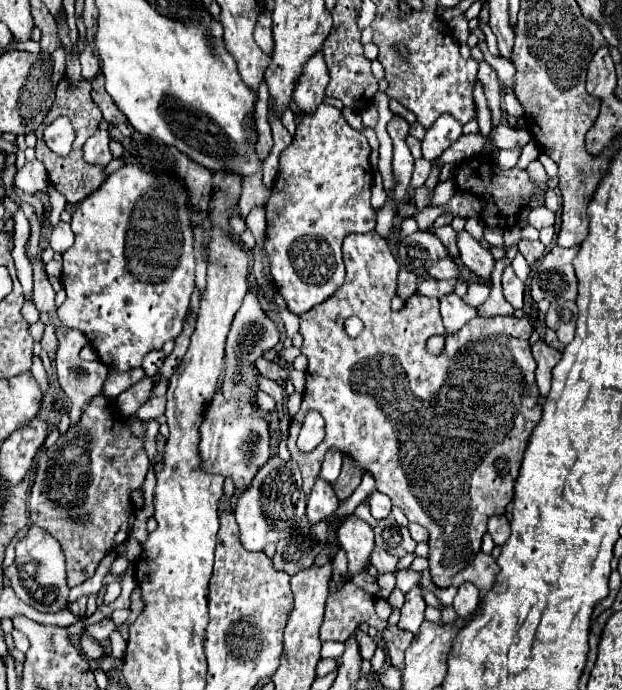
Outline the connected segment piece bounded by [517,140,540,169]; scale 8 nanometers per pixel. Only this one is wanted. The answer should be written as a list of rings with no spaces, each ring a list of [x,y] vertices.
[[[532,140],[523,147],[517,164],[520,168],[526,169],[532,161],[536,160],[539,157],[539,155],[540,151],[538,149],[538,146],[535,144],[535,141]]]

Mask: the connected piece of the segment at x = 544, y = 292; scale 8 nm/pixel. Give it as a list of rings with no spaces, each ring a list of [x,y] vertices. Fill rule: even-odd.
[[[553,246],[549,252],[533,266],[531,274],[531,296],[535,302],[539,300],[575,300],[577,298],[577,276],[573,268],[573,258],[577,256],[579,246],[561,248]]]

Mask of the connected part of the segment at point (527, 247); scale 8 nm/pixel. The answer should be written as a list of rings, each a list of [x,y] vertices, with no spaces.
[[[521,240],[517,244],[519,252],[525,256],[525,260],[529,262],[529,266],[533,266],[545,252],[545,246],[539,242],[539,240]]]

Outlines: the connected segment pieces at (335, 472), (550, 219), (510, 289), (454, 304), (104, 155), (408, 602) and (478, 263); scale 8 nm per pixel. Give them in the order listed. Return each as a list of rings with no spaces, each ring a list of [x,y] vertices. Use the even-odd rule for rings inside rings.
[[[337,450],[329,452],[325,456],[325,462],[323,462],[323,468],[321,468],[321,474],[319,476],[333,484],[333,480],[337,480],[339,474],[341,474],[341,464],[343,464],[343,454],[337,452]]]
[[[545,206],[541,208],[533,208],[531,214],[529,214],[529,224],[535,226],[535,228],[545,228],[545,226],[551,226],[555,222],[555,214],[551,210],[547,210]]]
[[[507,266],[503,270],[503,296],[511,302],[513,308],[523,308],[523,290],[525,290],[525,284],[515,276],[513,268]]]
[[[445,294],[443,298],[439,298],[439,302],[441,302],[441,316],[447,332],[457,332],[471,318],[477,316],[477,308],[465,304],[457,294]]]
[[[99,128],[83,146],[83,160],[87,164],[97,164],[97,166],[107,166],[113,156],[109,152],[109,134],[107,128]]]
[[[415,586],[411,592],[405,594],[405,604],[401,608],[401,620],[399,620],[399,628],[401,630],[409,630],[413,634],[419,634],[419,628],[425,620],[425,600],[421,596],[421,590]]]
[[[467,230],[457,232],[457,248],[459,248],[459,258],[469,270],[473,270],[483,280],[491,276],[493,262],[495,262],[491,252],[485,250]]]

